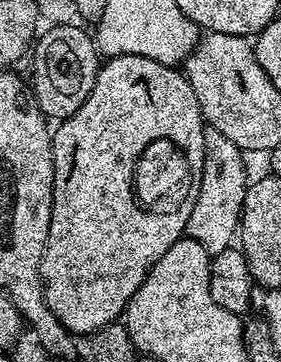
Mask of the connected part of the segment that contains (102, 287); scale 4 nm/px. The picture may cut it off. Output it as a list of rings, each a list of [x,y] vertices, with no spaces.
[[[116,55],[109,60],[103,61],[98,68],[98,75],[92,84],[92,92],[88,92],[88,96],[84,100],[84,104],[80,104],[80,108],[76,108],[76,112],[72,112],[72,116],[61,119],[57,123],[56,129],[53,131],[54,139],[54,195],[52,196],[52,220],[48,228],[48,240],[44,248],[44,256],[42,257],[42,280],[43,288],[46,291],[48,308],[52,310],[52,315],[56,316],[57,320],[64,328],[71,331],[75,336],[92,336],[100,328],[104,328],[110,322],[119,321],[126,313],[126,305],[132,300],[132,296],[136,292],[136,288],[140,288],[140,284],[144,284],[144,280],[148,276],[148,272],[156,264],[156,260],[160,260],[160,256],[164,256],[164,252],[168,252],[168,248],[172,248],[172,244],[176,244],[178,238],[183,237],[186,233],[186,225],[188,224],[188,212],[192,212],[192,202],[196,200],[198,195],[198,180],[199,175],[190,166],[186,166],[186,158],[194,158],[201,160],[204,156],[204,132],[206,131],[206,123],[202,121],[202,113],[200,112],[200,104],[196,104],[196,92],[192,92],[192,84],[188,84],[185,73],[181,69],[173,66],[165,66],[162,63],[157,63],[156,60],[145,58],[140,55]]]

